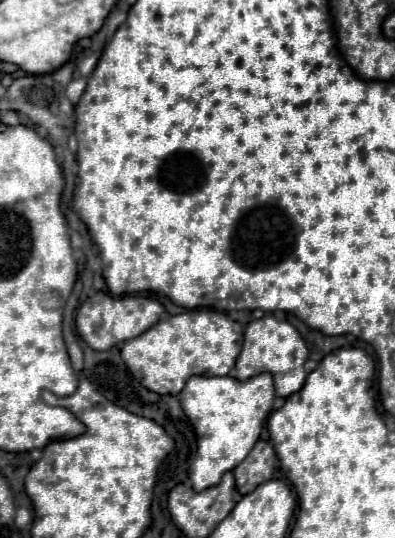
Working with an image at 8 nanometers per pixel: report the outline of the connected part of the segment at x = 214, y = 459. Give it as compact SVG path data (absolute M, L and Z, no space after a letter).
M194 375L180 393L180 403L197 437L197 453L190 465L189 479L194 491L204 491L220 483L226 471L232 471L238 463L242 463L260 439L262 427L274 403L272 375L256 375L248 381Z

